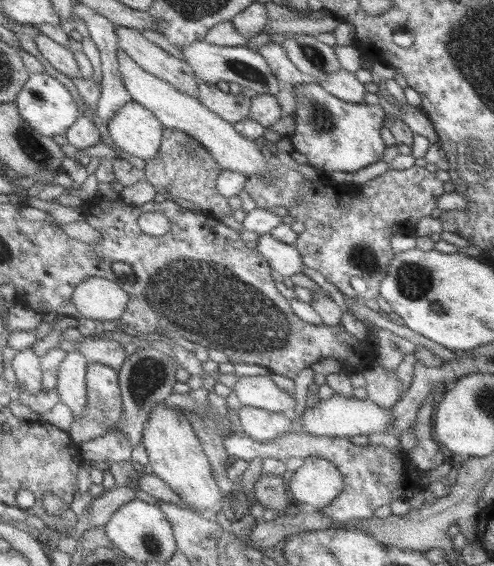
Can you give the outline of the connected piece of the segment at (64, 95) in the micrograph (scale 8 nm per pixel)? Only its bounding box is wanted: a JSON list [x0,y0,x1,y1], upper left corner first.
[16,72,83,137]

